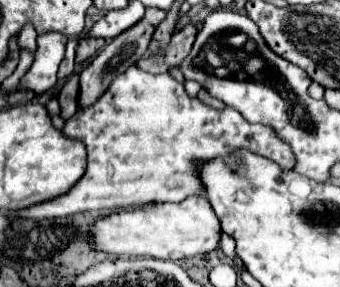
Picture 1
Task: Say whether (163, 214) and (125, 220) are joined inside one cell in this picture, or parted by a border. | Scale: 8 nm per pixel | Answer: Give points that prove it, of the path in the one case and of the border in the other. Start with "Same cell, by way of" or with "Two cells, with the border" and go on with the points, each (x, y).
Same cell, by way of (144, 227)

